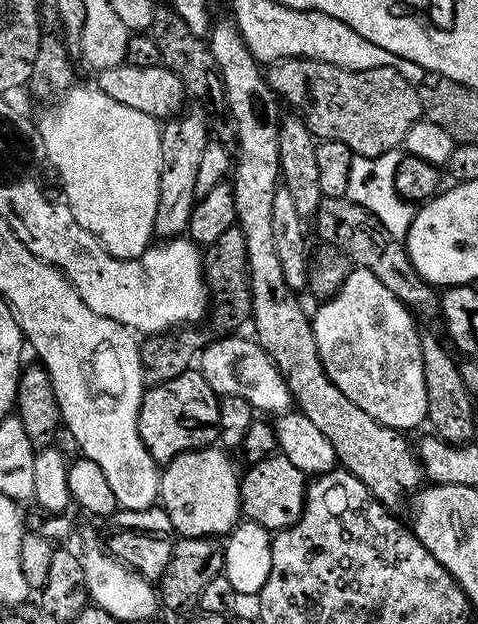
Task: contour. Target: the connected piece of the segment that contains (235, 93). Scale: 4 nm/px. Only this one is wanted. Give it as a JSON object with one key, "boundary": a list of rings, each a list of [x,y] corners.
{"boundary":[[[226,19],[226,21],[212,22],[211,28],[207,34],[207,44],[211,55],[215,59],[217,64],[217,71],[221,74],[221,82],[225,88],[225,100],[223,102],[224,108],[229,109],[228,120],[231,122],[233,131],[235,134],[235,150],[237,149],[237,155],[235,151],[235,164],[231,169],[231,184],[233,187],[233,194],[235,195],[235,215],[237,216],[236,228],[243,231],[243,239],[247,243],[247,263],[249,264],[249,290],[251,291],[251,303],[253,304],[253,311],[251,314],[251,326],[257,334],[255,334],[255,340],[258,345],[261,346],[262,351],[266,353],[270,359],[272,359],[274,365],[276,365],[277,370],[280,371],[281,377],[287,383],[289,388],[289,396],[291,398],[292,404],[306,416],[307,419],[311,419],[311,422],[315,423],[317,430],[320,434],[331,443],[334,447],[335,455],[339,462],[340,468],[346,469],[351,475],[355,475],[355,479],[359,479],[363,483],[363,487],[367,487],[367,491],[373,496],[377,501],[380,501],[382,505],[386,507],[394,507],[401,500],[408,498],[410,494],[414,492],[422,484],[423,472],[422,466],[418,457],[418,454],[414,451],[414,448],[409,447],[408,443],[405,442],[406,434],[404,432],[387,427],[383,423],[379,423],[375,419],[371,419],[371,415],[367,415],[367,411],[363,411],[363,407],[359,407],[355,403],[351,403],[351,399],[347,399],[347,395],[343,395],[343,391],[339,391],[339,387],[335,387],[335,383],[331,383],[331,379],[327,375],[327,371],[323,367],[323,363],[319,359],[319,351],[317,350],[317,344],[315,343],[315,335],[313,334],[313,322],[311,320],[310,314],[307,312],[305,314],[305,309],[301,306],[301,301],[298,294],[291,288],[287,287],[287,281],[283,279],[283,266],[279,264],[279,255],[275,255],[275,238],[273,232],[271,231],[271,207],[275,204],[275,195],[277,194],[279,188],[279,182],[281,179],[281,168],[279,167],[279,131],[281,130],[281,122],[283,120],[283,112],[277,106],[279,104],[278,96],[273,92],[272,86],[266,80],[266,74],[263,72],[262,66],[253,58],[251,51],[246,47],[245,41],[241,38],[241,33],[237,30],[237,22],[232,19]]]}

